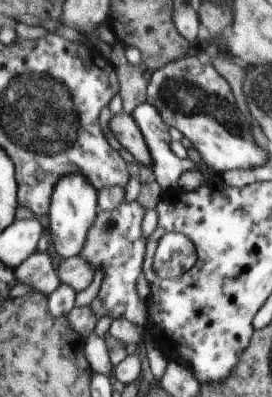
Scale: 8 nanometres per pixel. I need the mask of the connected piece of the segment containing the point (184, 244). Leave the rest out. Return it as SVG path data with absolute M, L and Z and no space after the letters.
M181 234L165 236L156 250L154 272L160 279L176 279L196 265L194 244Z

